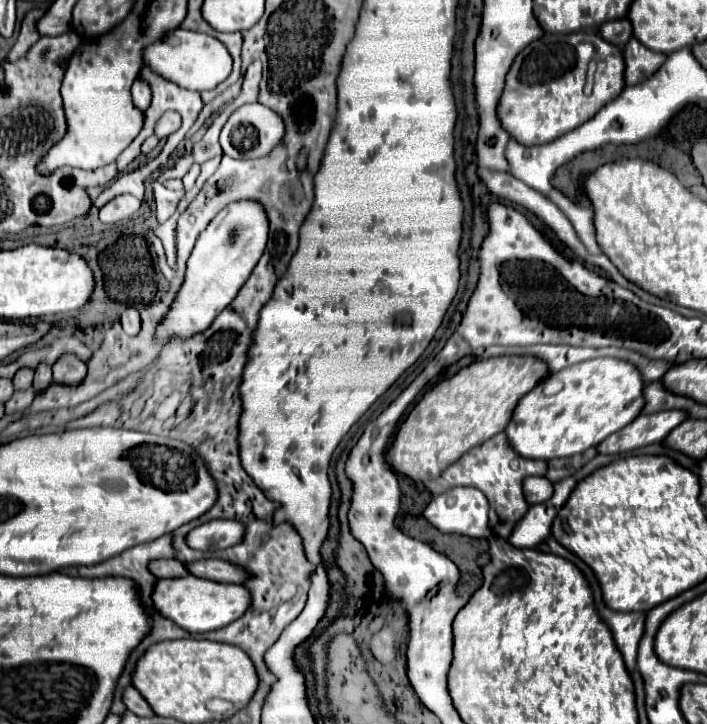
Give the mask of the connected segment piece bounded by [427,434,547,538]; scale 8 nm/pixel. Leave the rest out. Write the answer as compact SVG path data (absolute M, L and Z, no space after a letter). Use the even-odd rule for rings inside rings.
M497 434L483 442L481 446L469 450L465 456L461 456L453 466L449 466L439 478L429 480L427 488L437 496L453 486L473 486L479 488L487 500L489 500L489 520L491 528L497 536L507 538L507 534L513 530L513 524L521 520L521 516L527 512L529 504L523 502L523 492L521 492L521 482L527 476L535 474L547 474L547 462L545 460L529 460L525 456L517 456L517 452L511 448L509 440L505 434Z

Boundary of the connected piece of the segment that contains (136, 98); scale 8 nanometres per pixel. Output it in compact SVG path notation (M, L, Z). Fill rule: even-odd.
M143 78L135 80L135 84L131 88L131 94L133 94L133 104L137 104L137 108L141 108L141 110L149 108L149 104L151 104L151 88Z

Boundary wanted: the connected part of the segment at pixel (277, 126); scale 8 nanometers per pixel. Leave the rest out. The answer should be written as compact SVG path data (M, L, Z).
M245 104L239 110L235 110L227 124L221 130L221 148L227 156L237 158L237 160L257 160L257 158L265 158L269 156L281 142L285 136L285 120L281 116L277 116L277 112L273 112L271 108L263 106L263 104Z

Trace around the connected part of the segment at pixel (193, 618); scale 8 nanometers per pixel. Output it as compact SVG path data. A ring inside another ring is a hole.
M193 574L183 578L159 580L151 598L153 598L153 608L159 614L171 618L177 626L193 634L229 626L233 620L239 620L251 608L253 602L251 592L243 584L219 584L207 578L197 578Z

